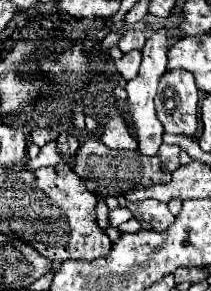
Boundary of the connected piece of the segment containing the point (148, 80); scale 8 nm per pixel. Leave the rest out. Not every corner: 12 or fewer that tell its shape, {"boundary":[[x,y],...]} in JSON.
{"boundary":[[168,31],[150,33],[138,75],[126,83],[138,151],[152,157],[164,129],[154,95],[166,71]]}

